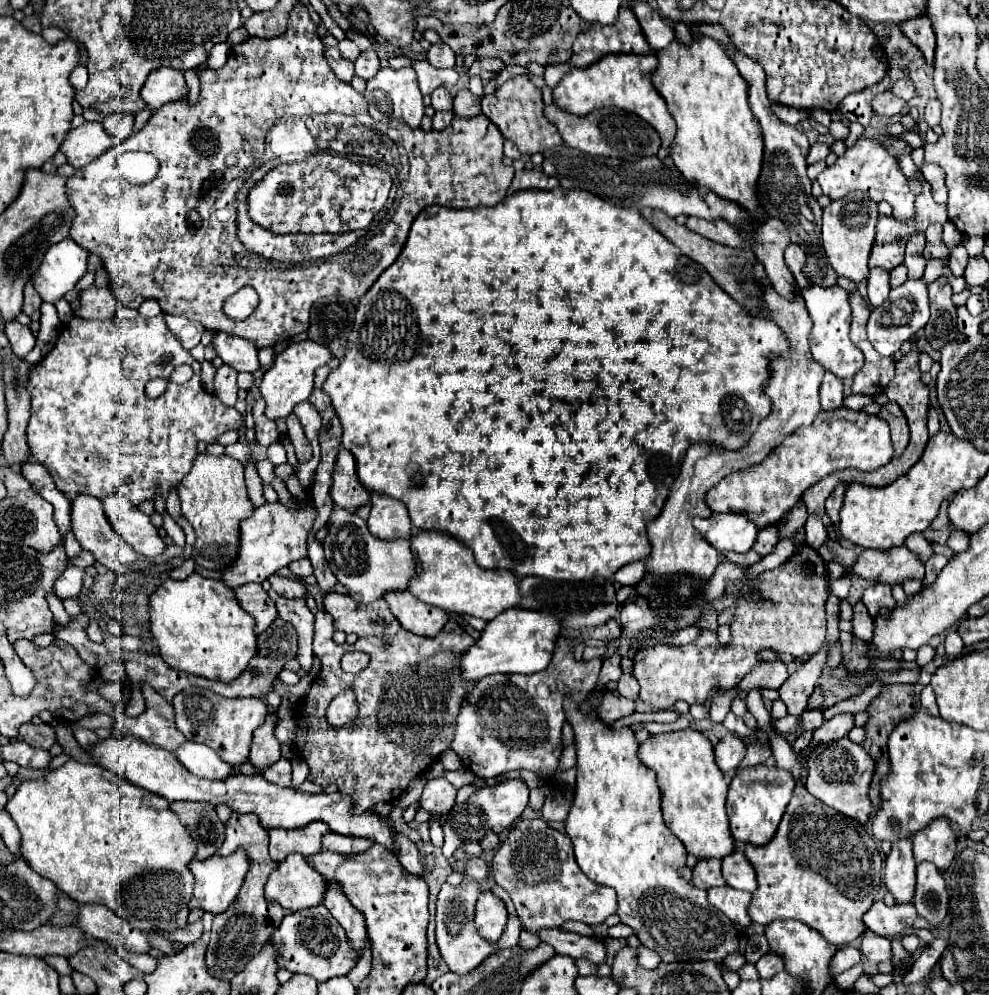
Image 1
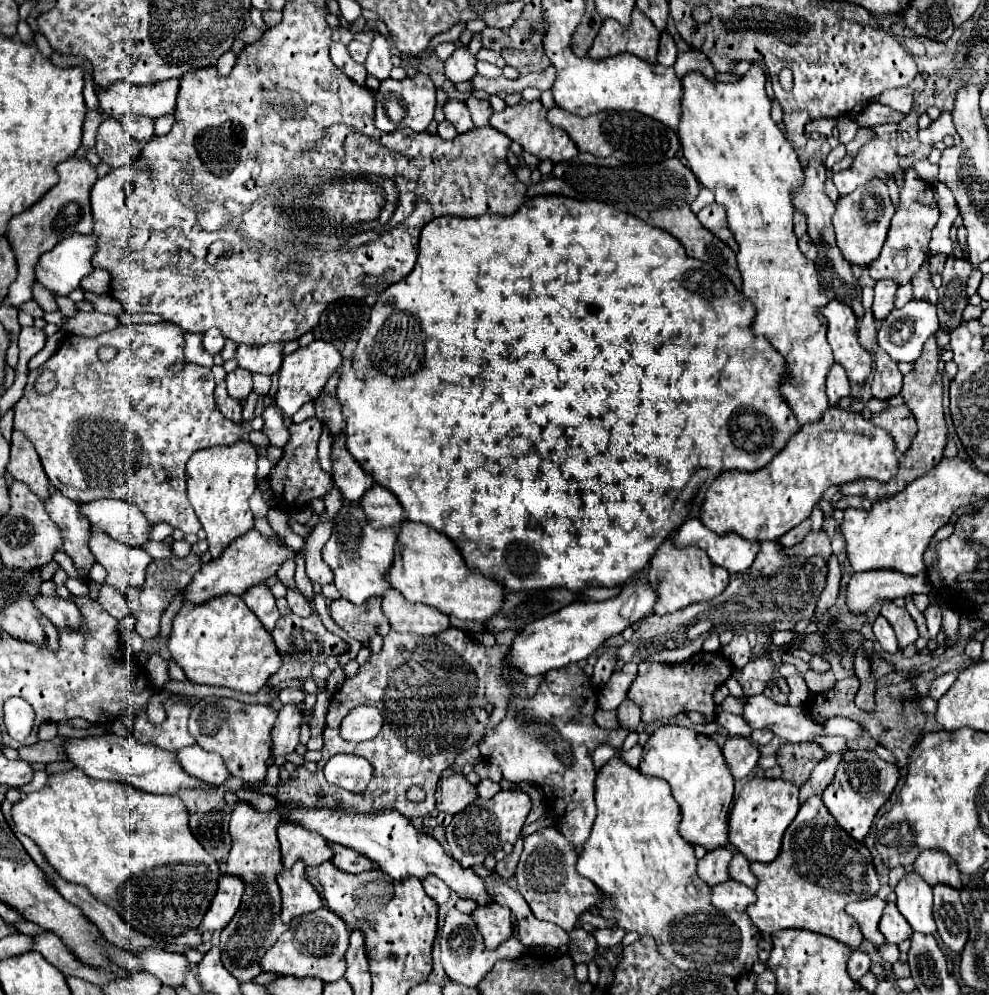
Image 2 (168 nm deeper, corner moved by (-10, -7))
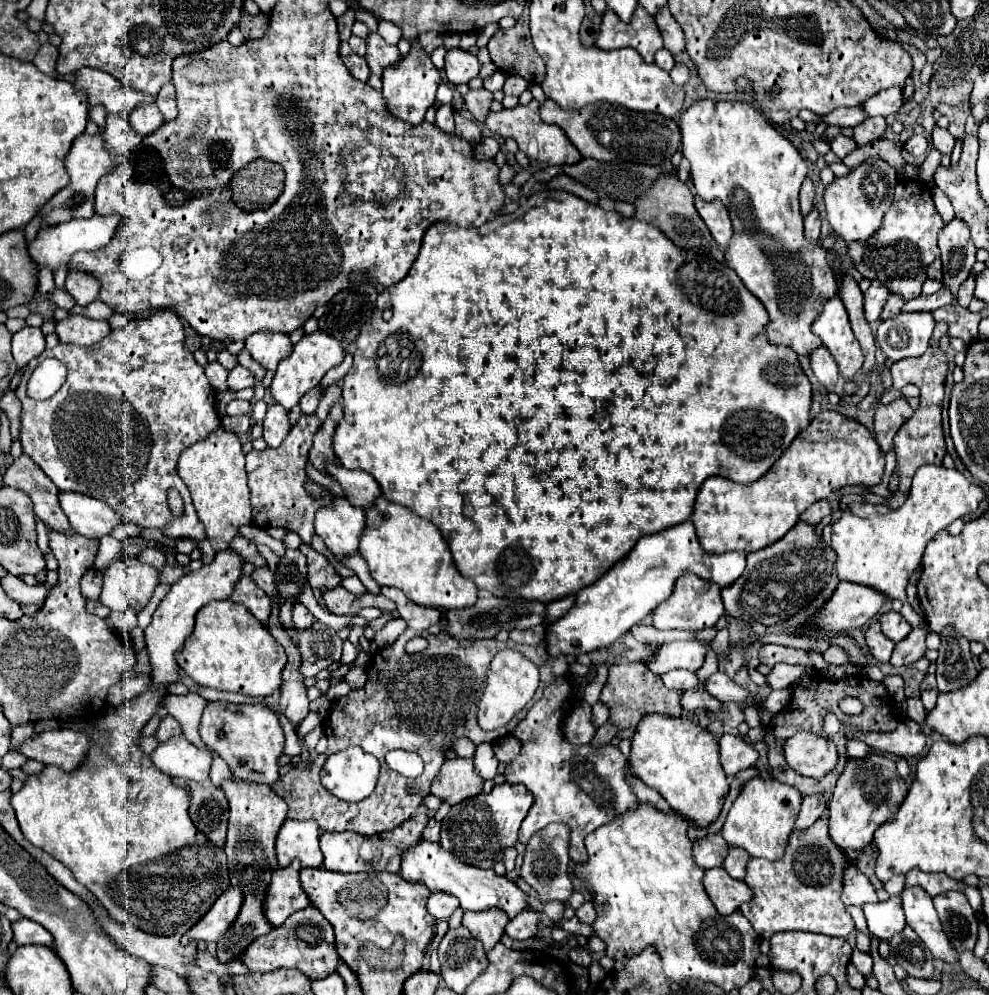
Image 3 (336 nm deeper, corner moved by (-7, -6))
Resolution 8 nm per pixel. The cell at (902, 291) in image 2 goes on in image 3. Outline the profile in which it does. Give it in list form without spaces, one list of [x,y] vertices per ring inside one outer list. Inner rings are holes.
[[[889,296],[887,304],[885,304],[883,312],[881,312],[881,320],[887,320],[887,318],[891,318],[891,316],[897,316],[897,314],[901,312],[903,304],[905,304],[905,300],[903,300],[901,296]]]

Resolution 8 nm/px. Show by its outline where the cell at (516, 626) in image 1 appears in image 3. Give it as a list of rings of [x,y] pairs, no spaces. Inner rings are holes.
[[[691,520],[671,526],[663,532],[643,536],[627,560],[621,560],[611,568],[603,578],[599,578],[593,586],[583,588],[575,596],[573,608],[553,620],[547,622],[545,644],[549,656],[581,656],[593,650],[609,648],[617,638],[629,632],[631,626],[639,624],[647,614],[651,614],[661,602],[665,602],[671,592],[675,580],[681,572],[689,570],[709,582],[719,584],[721,588],[733,584],[745,570],[745,552],[727,552],[727,554],[707,554],[697,542],[697,532]]]

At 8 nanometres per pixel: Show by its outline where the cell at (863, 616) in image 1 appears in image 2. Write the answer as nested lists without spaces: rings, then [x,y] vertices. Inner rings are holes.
[[[878,617],[878,619],[874,621],[874,635],[876,635],[878,643],[882,645],[882,649],[884,649],[886,653],[898,653],[898,651],[900,651],[894,629],[892,629],[890,623],[886,623],[882,617]]]

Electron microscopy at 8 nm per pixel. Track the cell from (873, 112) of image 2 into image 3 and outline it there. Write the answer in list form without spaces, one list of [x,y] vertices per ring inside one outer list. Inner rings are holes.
[[[863,106],[859,108],[837,108],[835,112],[827,114],[823,118],[825,124],[833,124],[833,126],[839,126],[839,128],[845,128],[845,126],[859,126],[865,118],[869,118],[865,112],[863,112]]]

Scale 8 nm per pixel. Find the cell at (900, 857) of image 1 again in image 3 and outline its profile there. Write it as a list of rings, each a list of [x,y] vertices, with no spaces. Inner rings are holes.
[[[905,888],[901,892],[901,900],[907,924],[915,930],[915,934],[923,940],[923,944],[931,950],[931,954],[945,962],[955,962],[957,952],[941,928],[931,896],[927,896],[923,888]]]

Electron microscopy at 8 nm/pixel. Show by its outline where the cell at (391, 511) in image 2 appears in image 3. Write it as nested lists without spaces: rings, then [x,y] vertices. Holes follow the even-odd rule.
[[[329,464],[327,470],[343,486],[345,498],[349,500],[349,504],[353,504],[353,508],[369,508],[383,494],[379,492],[379,484],[375,484],[375,478],[363,470],[347,470],[333,464]]]

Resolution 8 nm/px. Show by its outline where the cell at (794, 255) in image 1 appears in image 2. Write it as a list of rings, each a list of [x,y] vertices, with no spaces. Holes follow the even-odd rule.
[[[804,233],[804,235],[798,239],[798,245],[800,245],[800,249],[802,249],[802,253],[804,253],[806,257],[810,257],[810,259],[816,259],[818,251],[816,251],[814,243],[810,241],[810,235],[808,235],[808,233]]]

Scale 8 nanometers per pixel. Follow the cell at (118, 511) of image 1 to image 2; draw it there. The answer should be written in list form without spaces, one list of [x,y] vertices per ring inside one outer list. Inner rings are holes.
[[[98,499],[80,503],[80,513],[92,527],[98,527],[114,541],[130,547],[142,547],[148,541],[150,523],[136,505],[118,499]]]

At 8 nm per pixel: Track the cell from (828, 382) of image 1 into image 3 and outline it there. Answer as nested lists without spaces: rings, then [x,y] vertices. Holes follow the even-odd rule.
[[[819,348],[813,352],[811,356],[811,368],[817,376],[817,380],[825,386],[825,388],[833,388],[839,380],[839,370],[837,370],[837,362],[833,360],[833,356],[829,354],[827,348]]]

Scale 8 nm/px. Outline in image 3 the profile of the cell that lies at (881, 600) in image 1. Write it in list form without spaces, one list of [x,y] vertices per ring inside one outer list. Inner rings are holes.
[[[895,610],[881,614],[881,616],[879,616],[879,622],[881,622],[883,634],[885,634],[887,638],[895,640],[895,642],[901,642],[901,640],[911,632],[911,628],[913,628],[913,626],[911,626],[899,612],[895,612]]]

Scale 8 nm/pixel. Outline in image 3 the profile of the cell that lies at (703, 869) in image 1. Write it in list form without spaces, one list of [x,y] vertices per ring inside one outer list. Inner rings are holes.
[[[707,834],[703,840],[693,844],[695,864],[703,870],[721,866],[727,852],[729,852],[729,848],[727,848],[727,842],[723,840],[721,834]]]

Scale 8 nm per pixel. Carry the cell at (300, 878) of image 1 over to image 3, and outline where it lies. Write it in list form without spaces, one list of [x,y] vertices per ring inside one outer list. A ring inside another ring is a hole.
[[[293,860],[293,864],[289,864],[287,868],[277,868],[273,872],[271,888],[265,898],[267,920],[273,926],[283,924],[293,912],[303,910],[311,904],[311,900],[307,900],[307,894],[299,884],[299,870],[299,860]]]

